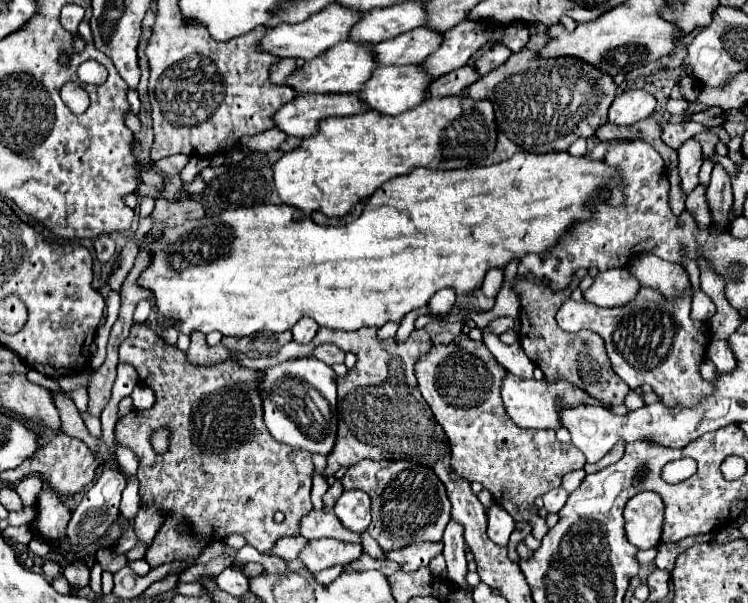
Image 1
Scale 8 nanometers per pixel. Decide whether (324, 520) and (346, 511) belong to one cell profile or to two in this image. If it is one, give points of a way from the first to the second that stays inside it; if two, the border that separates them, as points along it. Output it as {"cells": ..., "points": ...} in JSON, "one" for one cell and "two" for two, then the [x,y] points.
{"cells":"two","points":[[332,510],[335,512],[335,515],[339,518],[339,521],[347,529],[350,529],[351,531],[360,534]]}

